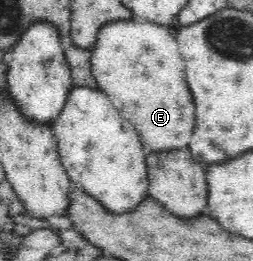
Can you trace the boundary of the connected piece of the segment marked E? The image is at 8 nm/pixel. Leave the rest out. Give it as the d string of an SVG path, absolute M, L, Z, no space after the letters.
M134 19L115 20L104 24L98 31L96 42L91 49L91 71L96 82L112 100L112 104L120 110L120 114L130 120L140 138L142 144L152 150L170 150L170 148L184 148L194 130L194 98L186 84L184 74L184 60L180 56L176 38L170 36L171 28L145 21L136 22Z

